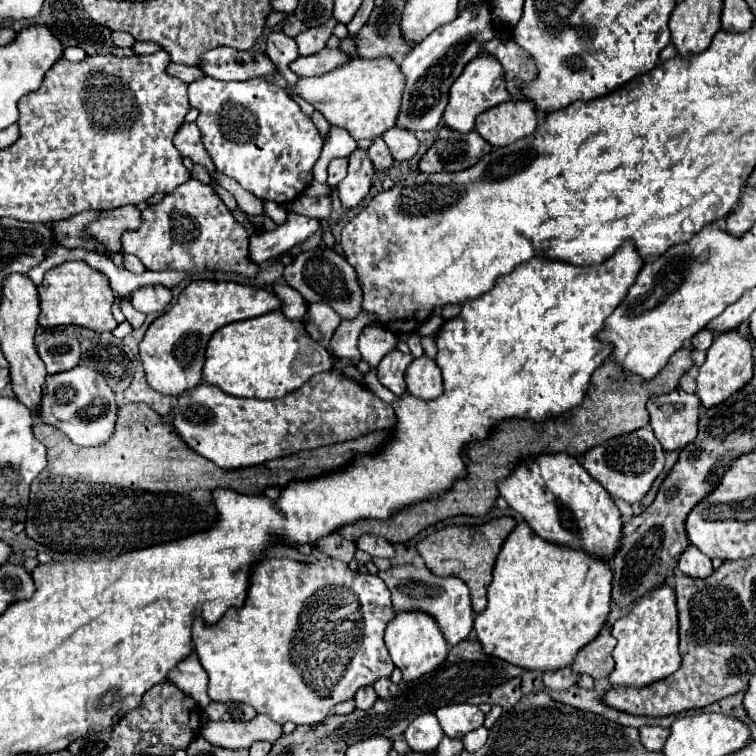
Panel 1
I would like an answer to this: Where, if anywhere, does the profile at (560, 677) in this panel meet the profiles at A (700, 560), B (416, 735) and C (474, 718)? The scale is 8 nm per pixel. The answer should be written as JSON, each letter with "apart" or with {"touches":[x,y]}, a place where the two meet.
{"A":"apart","B":"apart","C":"apart"}

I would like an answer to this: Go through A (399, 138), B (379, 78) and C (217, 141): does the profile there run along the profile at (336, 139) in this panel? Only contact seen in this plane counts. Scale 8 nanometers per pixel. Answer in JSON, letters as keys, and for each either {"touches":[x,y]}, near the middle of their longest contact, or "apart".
{"A":"apart","B":{"touches":[346,131]},"C":{"touches":[317,159]}}

